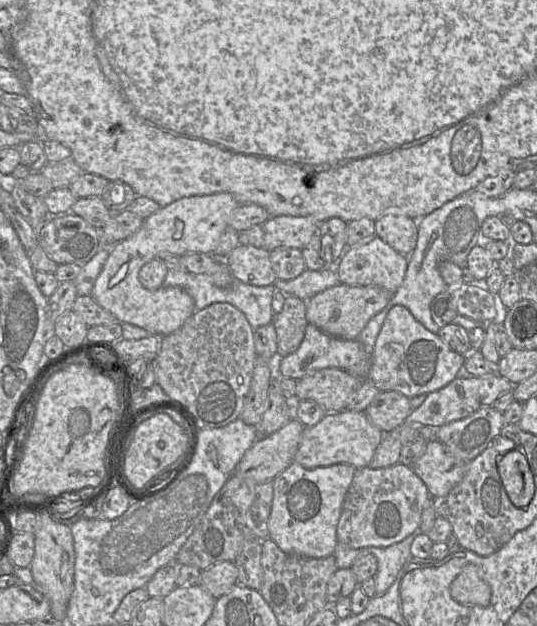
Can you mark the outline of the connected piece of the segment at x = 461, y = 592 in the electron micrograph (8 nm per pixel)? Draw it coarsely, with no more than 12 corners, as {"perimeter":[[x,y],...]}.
{"perimeter":[[474,564],[466,565],[450,585],[464,605],[487,606],[491,587]]}

